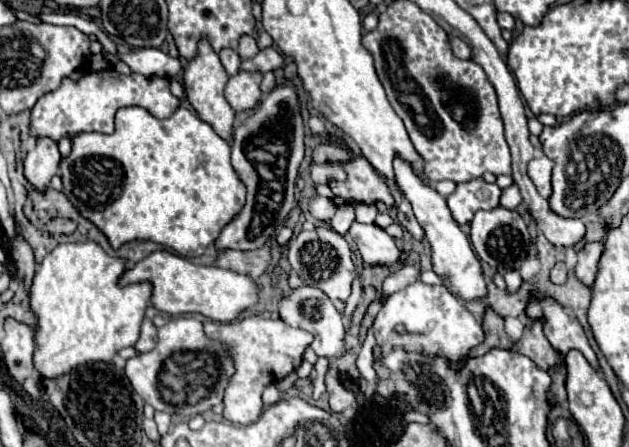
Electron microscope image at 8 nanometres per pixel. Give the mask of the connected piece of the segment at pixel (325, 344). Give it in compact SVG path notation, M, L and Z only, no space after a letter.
M302 286L298 290L292 290L290 296L286 296L280 302L280 318L294 326L294 328L302 328L306 332L310 332L314 336L314 342L310 344L310 348L316 352L316 356L320 358L334 358L338 352L342 352L346 348L344 344L344 336L346 330L342 326L342 316L340 312L334 308L334 304L330 302L330 298L320 292L318 288L312 286Z

